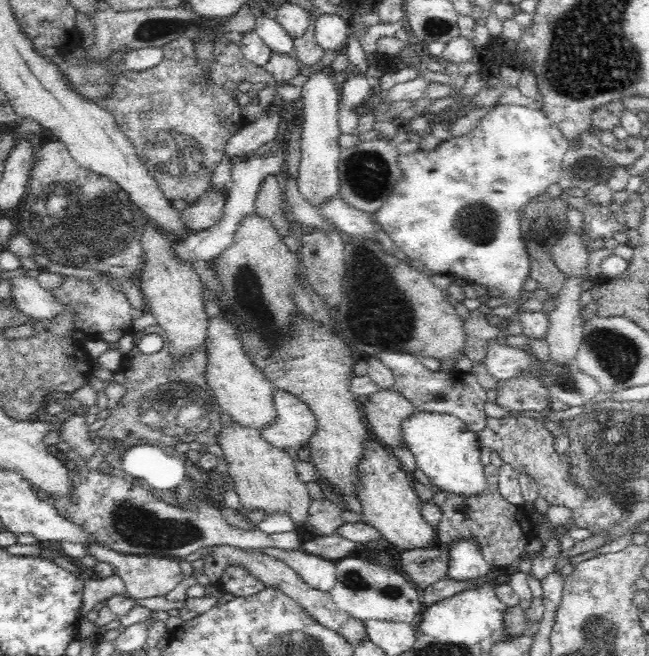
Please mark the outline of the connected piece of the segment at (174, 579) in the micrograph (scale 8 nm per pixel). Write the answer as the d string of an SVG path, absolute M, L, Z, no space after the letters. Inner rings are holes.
M98 541L94 544L84 544L84 546L87 547L88 555L95 556L100 562L108 562L117 569L121 580L124 580L127 592L136 599L166 597L185 578L180 567L180 560L144 555L123 555L105 547Z

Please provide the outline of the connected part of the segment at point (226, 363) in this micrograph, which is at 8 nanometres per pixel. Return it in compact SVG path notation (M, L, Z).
M220 314L207 320L206 382L215 395L220 412L230 414L233 422L242 426L262 429L274 422L275 406L273 394L275 389L266 375L246 356L242 343L236 336L236 327Z

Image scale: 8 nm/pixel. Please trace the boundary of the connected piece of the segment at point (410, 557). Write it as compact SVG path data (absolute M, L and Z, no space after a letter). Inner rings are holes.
M440 545L400 552L397 564L404 576L421 591L448 578L449 556L446 548Z

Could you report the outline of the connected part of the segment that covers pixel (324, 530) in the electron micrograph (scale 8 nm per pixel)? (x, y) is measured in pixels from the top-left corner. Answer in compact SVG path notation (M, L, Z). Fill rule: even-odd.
M326 497L320 500L312 499L309 514L309 529L316 531L318 536L334 536L336 530L345 523L342 510Z

